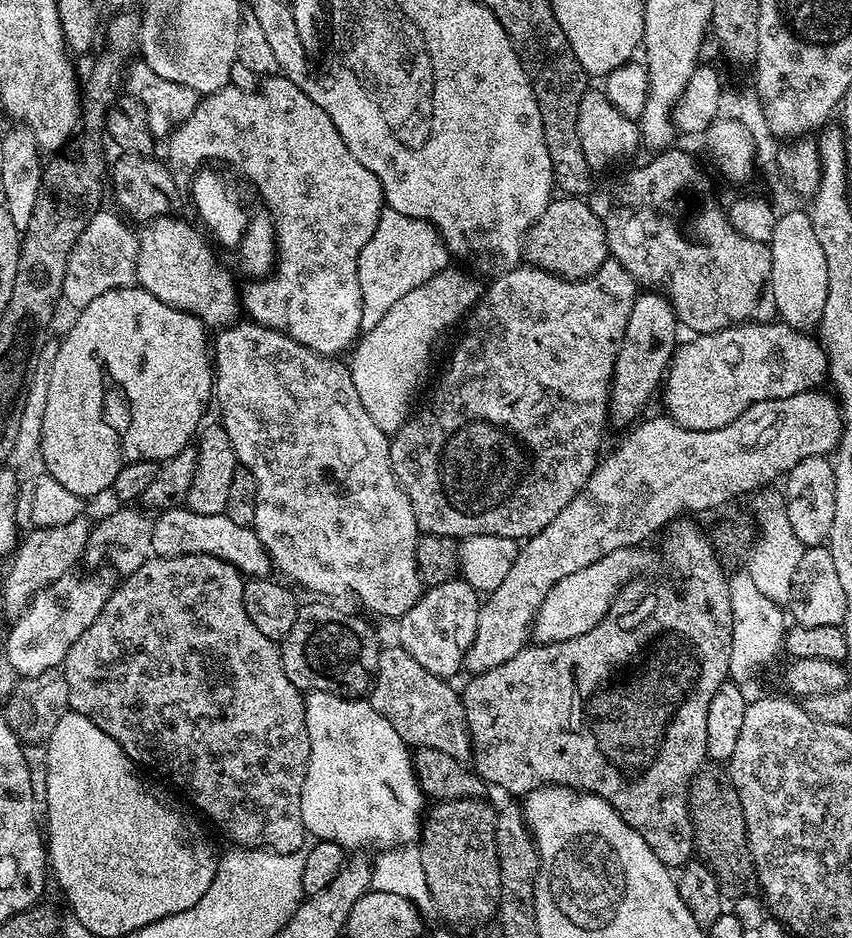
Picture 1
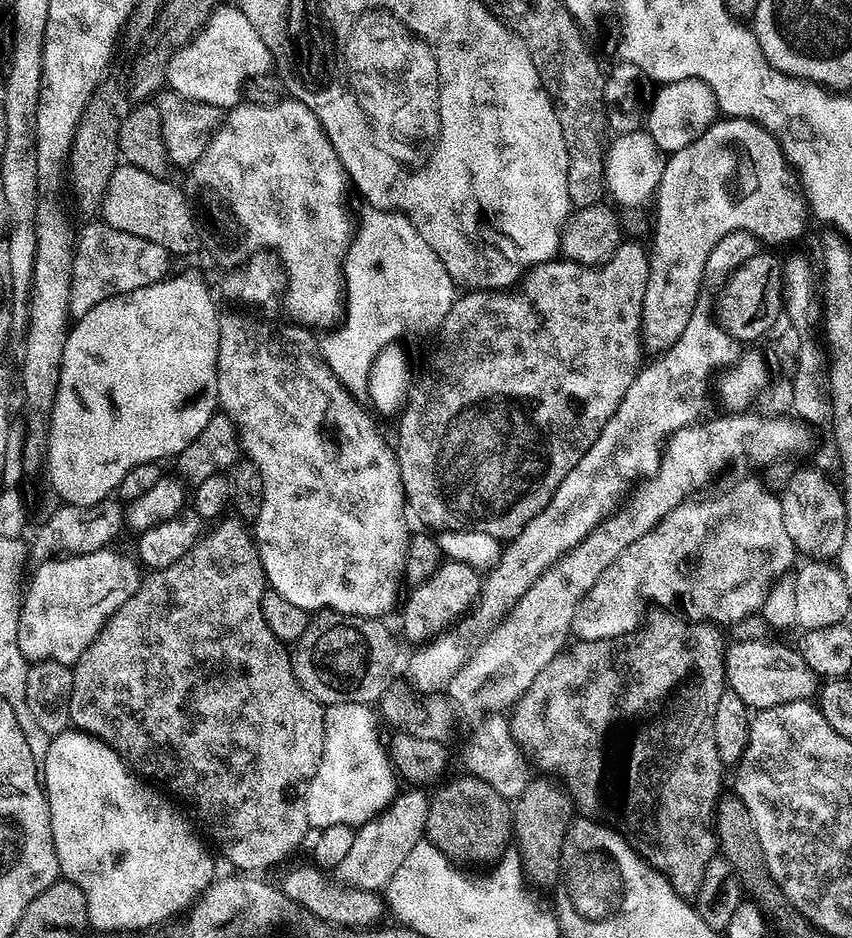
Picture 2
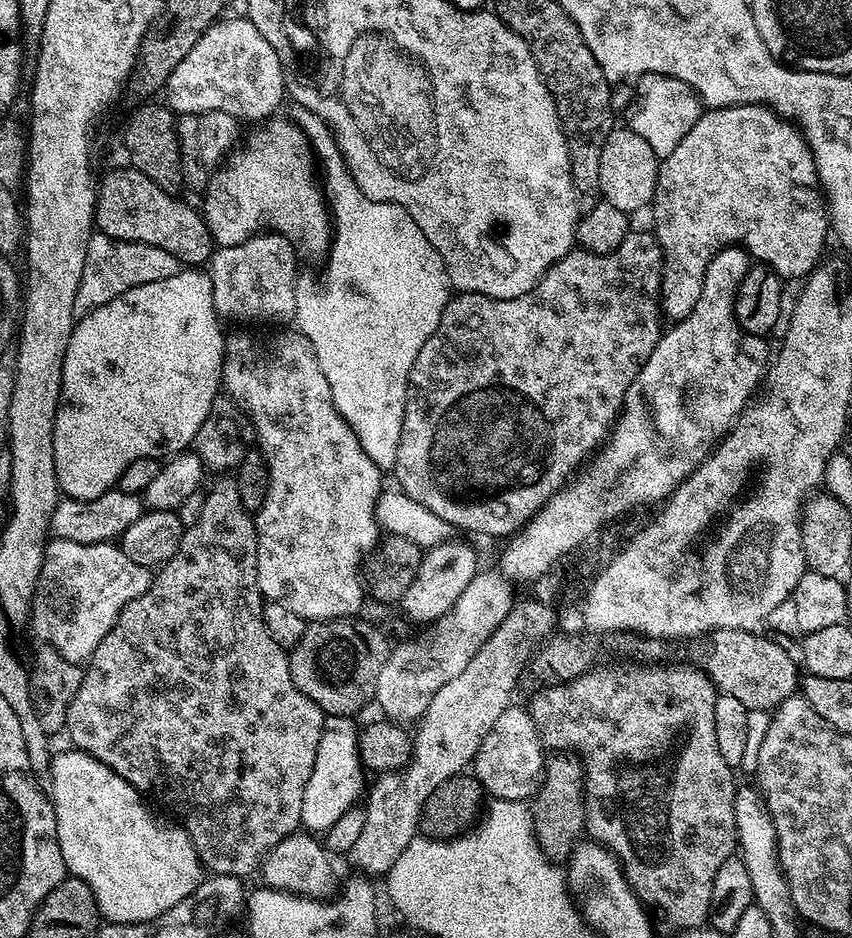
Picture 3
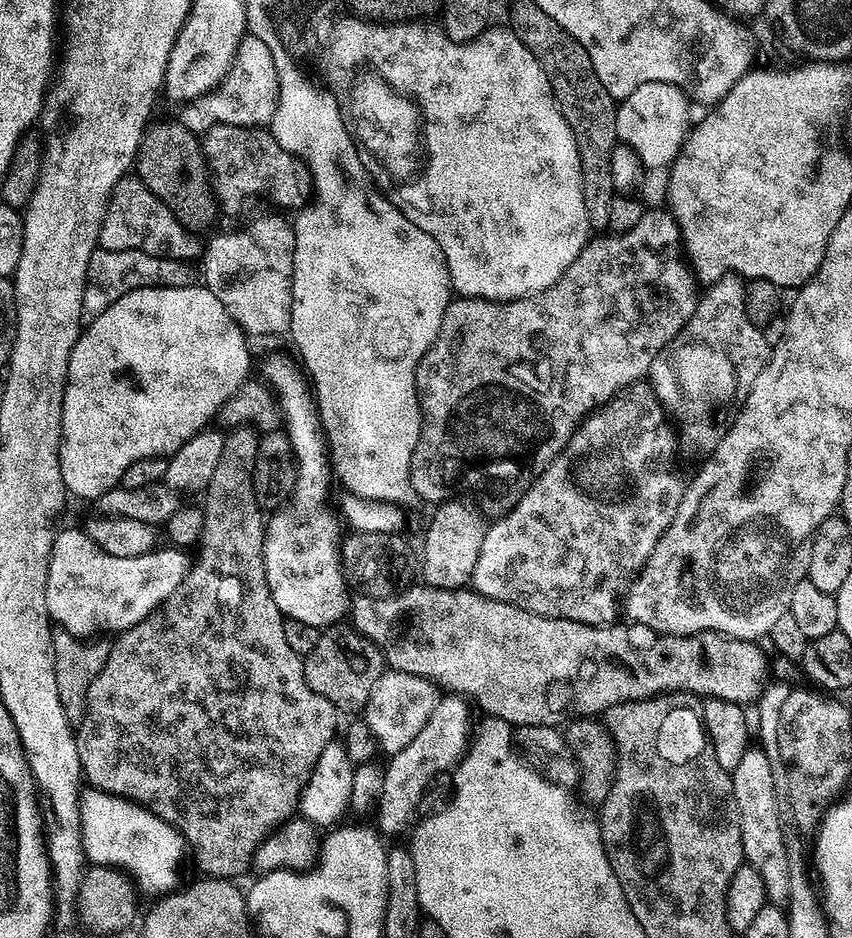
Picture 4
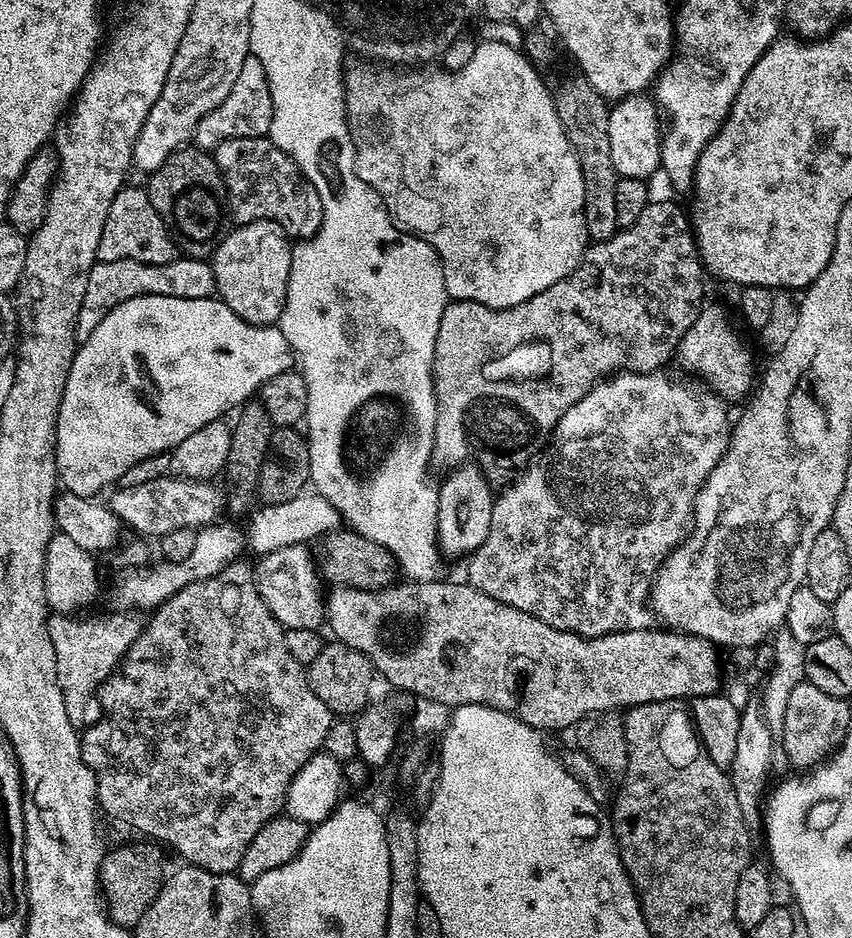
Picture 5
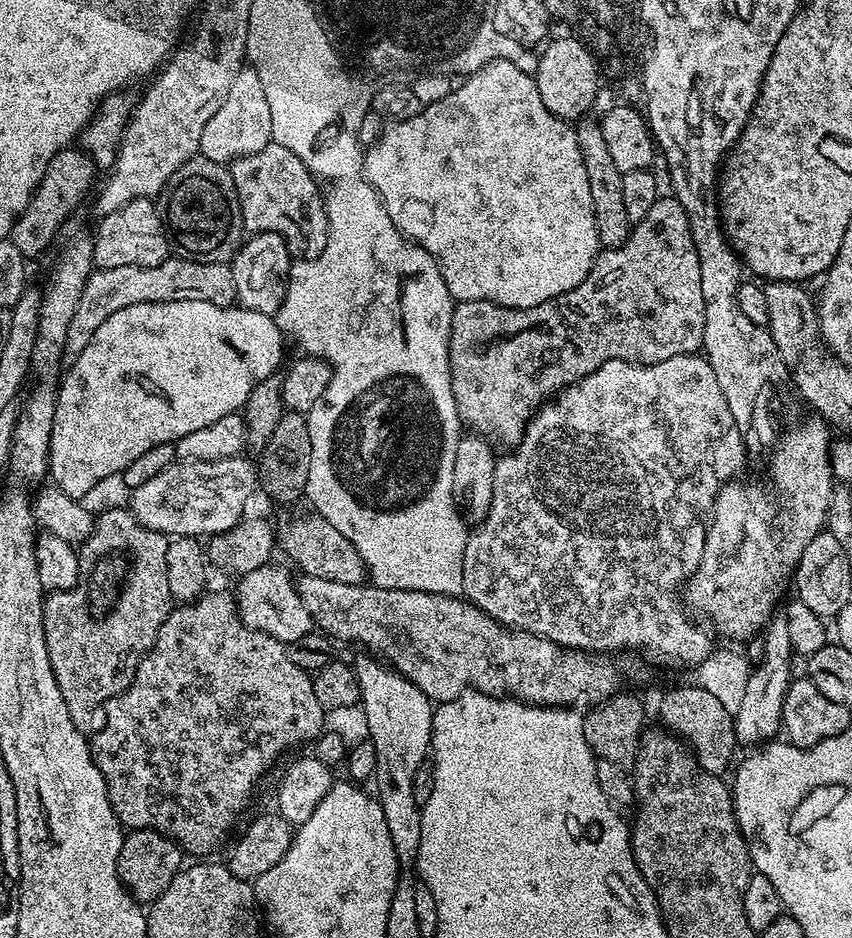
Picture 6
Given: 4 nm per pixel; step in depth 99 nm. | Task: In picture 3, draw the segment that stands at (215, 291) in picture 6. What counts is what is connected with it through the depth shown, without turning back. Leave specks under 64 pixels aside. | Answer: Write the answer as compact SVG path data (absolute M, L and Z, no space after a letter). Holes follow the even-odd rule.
M99 230L93 231L86 246L82 282L78 282L78 294L74 298L74 314L78 318L82 317L98 306L110 302L110 298L126 294L126 290L134 286L146 286L146 282L162 282L162 278L178 274L181 267L180 260L174 258L174 254L166 254L166 250L158 250L158 246L110 238Z

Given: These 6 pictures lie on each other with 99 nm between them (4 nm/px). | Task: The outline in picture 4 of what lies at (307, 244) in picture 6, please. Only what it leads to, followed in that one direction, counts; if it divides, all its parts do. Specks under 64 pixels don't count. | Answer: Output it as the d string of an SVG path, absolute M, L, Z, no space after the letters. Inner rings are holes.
M216 124L203 133L204 159L211 172L212 190L219 211L240 212L247 200L265 196L280 208L299 210L313 199L312 175L299 156L291 156L273 138L267 127L247 128Z

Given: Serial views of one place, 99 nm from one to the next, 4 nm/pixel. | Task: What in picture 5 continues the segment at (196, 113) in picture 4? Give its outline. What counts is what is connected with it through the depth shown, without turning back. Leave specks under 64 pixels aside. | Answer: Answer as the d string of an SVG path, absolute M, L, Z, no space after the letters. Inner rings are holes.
M250 54L246 62L242 62L242 74L238 74L238 82L234 82L230 94L226 94L220 105L198 122L194 144L198 148L214 150L222 141L230 138L268 136L271 121L272 95L266 70L262 70L262 62L258 62L258 58Z

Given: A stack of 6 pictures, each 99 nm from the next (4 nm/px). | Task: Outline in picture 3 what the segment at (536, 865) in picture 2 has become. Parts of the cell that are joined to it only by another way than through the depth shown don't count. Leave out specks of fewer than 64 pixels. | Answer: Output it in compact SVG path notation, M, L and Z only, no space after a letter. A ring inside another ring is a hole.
M560 750L547 757L542 783L536 789L530 811L540 849L549 858L571 856L584 832L584 766L579 756Z

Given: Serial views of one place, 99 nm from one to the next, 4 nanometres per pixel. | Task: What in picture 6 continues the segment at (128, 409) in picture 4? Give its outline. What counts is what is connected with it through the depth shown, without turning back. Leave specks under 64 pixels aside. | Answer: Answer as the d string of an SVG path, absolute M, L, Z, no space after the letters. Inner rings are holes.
M182 301L182 302L138 302L134 306L126 306L126 310L118 310L118 314L110 314L110 318L106 318L106 322L102 322L102 326L98 326L98 330L94 330L94 338L90 338L86 350L75 353L72 365L67 365L66 371L63 373L62 379L58 385L56 394L56 413L54 414L54 426L52 427L52 437L50 438L50 450L48 451L48 471L50 480L55 487L68 496L73 496L75 500L83 501L84 496L88 496L103 480L108 480L111 476L119 477L126 470L126 466L130 466L130 462L134 462L141 454L146 454L146 450L150 450L150 446L158 446L159 444L175 444L177 440L181 440L186 434L191 434L193 430L202 430L202 426L210 426L210 422L218 422L218 418L226 418L233 414L239 413L244 407L246 398L250 398L250 390L254 390L254 386L258 386L258 382L262 382L267 376L277 375L276 367L280 364L280 359L284 356L284 340L285 333L280 331L279 324L271 315L266 313L256 313L254 310L241 306L214 306L210 302L198 301ZM156 352L166 352L168 358L168 366L158 366L156 368ZM122 358L152 358L152 366L140 368L138 374L126 374L122 372ZM142 386L150 386L150 390L154 390L154 394L146 394L146 390L142 392Z

